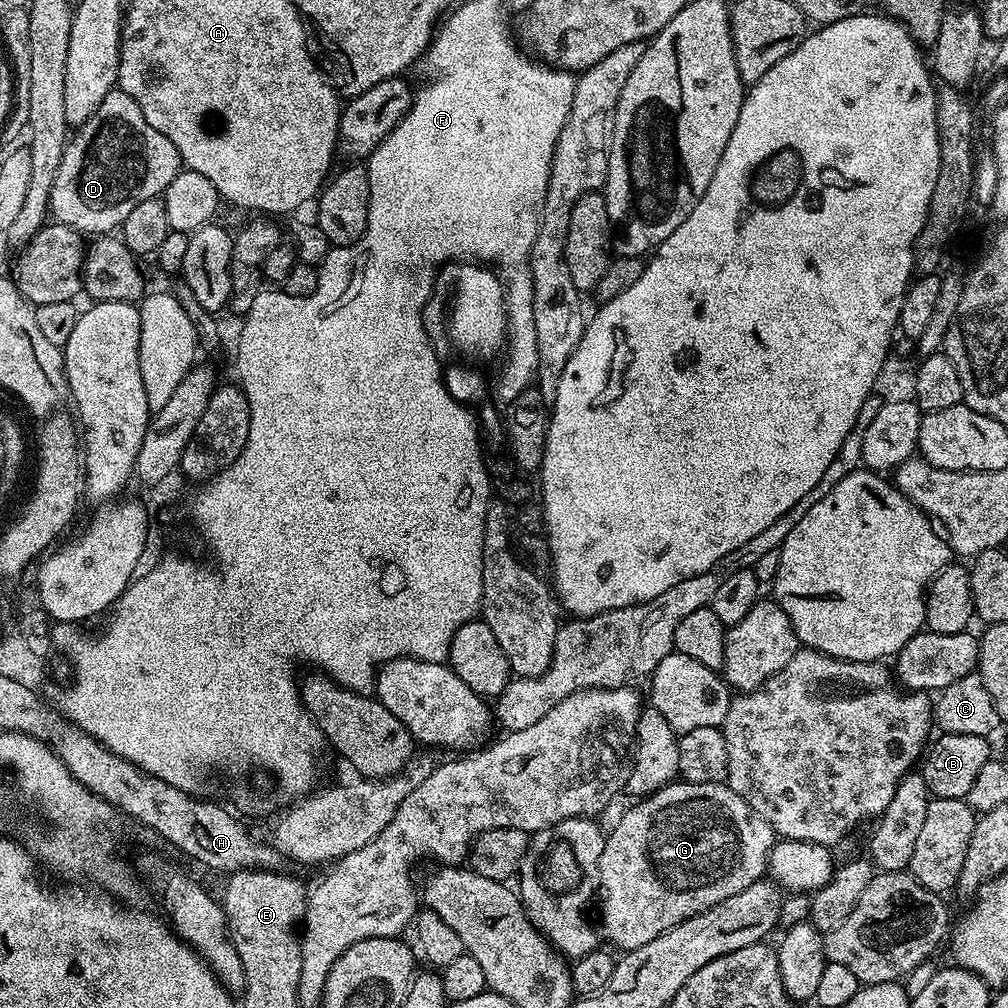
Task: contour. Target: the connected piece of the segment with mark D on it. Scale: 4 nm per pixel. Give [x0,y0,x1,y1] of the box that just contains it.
[50,90,182,234]

